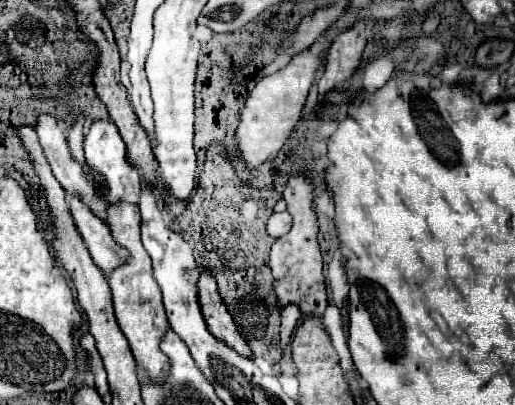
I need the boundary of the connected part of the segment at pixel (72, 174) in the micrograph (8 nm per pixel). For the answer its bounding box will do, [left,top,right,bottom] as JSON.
[35,114,105,218]

